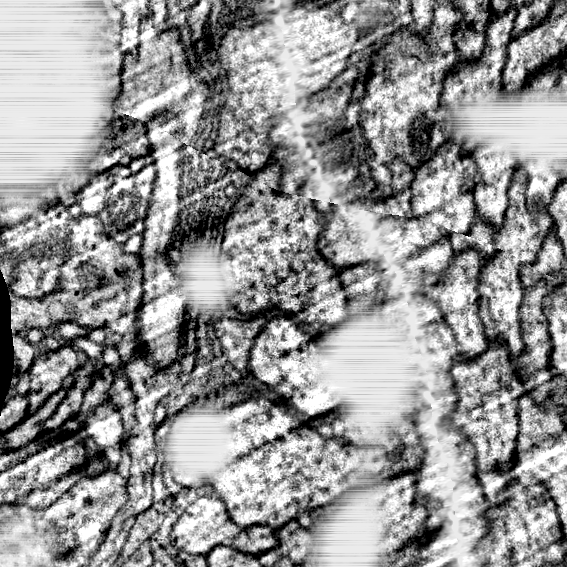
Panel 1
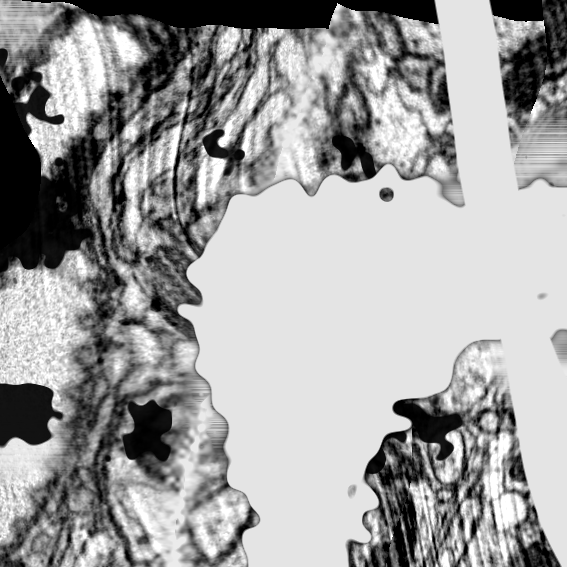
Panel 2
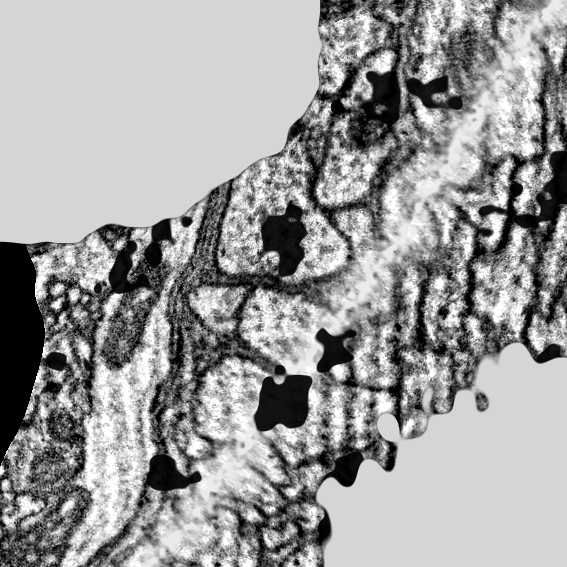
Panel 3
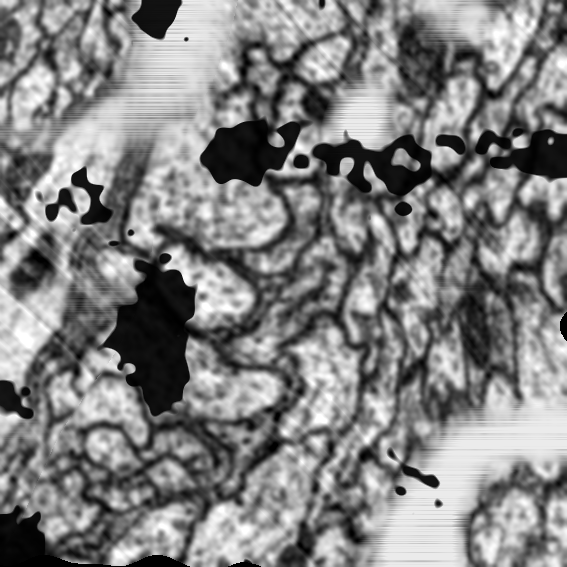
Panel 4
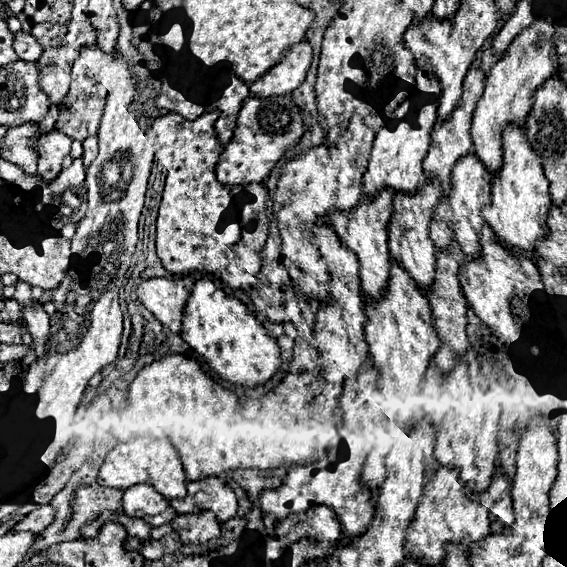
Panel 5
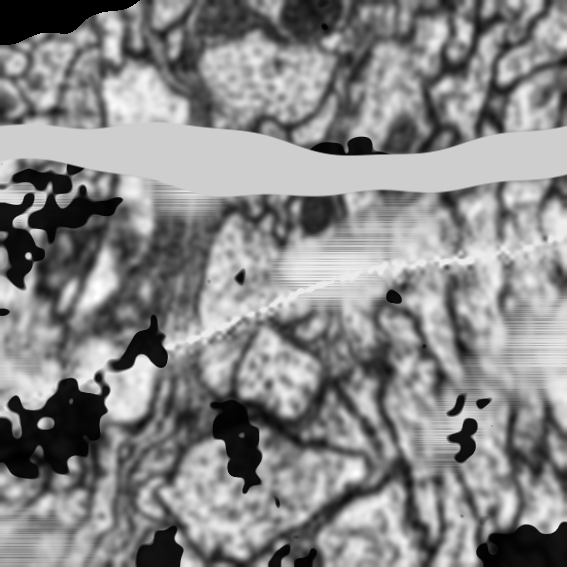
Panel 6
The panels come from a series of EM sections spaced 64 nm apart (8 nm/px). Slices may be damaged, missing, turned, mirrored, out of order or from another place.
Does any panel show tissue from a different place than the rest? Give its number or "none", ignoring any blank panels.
2

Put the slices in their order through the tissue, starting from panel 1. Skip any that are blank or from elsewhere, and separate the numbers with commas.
1, 6, 5, 3, 4

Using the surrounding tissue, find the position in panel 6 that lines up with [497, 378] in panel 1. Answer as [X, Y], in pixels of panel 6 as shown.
[495, 442]

